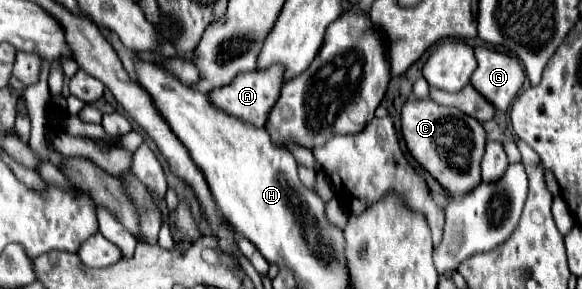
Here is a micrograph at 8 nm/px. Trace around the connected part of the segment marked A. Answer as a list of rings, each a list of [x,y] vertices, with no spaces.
[[[276,66],[272,70],[254,70],[254,72],[238,74],[230,84],[210,90],[208,98],[210,98],[212,106],[218,106],[226,114],[230,114],[242,122],[248,122],[256,128],[264,128],[268,110],[276,104],[282,84],[284,84],[284,78],[280,78],[280,66]]]

